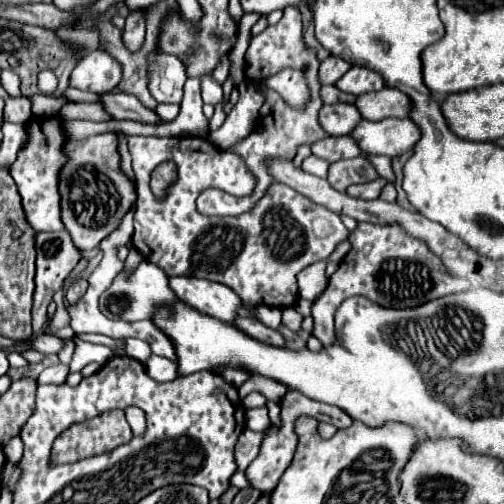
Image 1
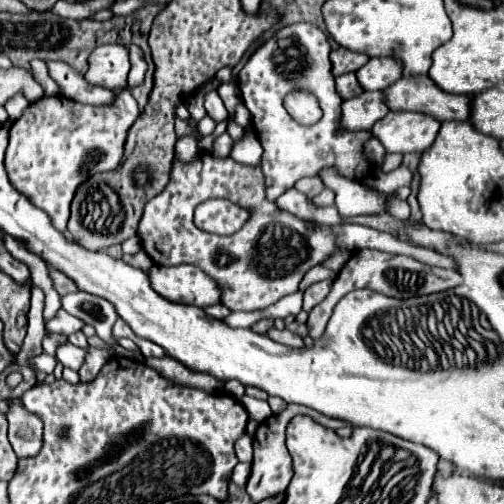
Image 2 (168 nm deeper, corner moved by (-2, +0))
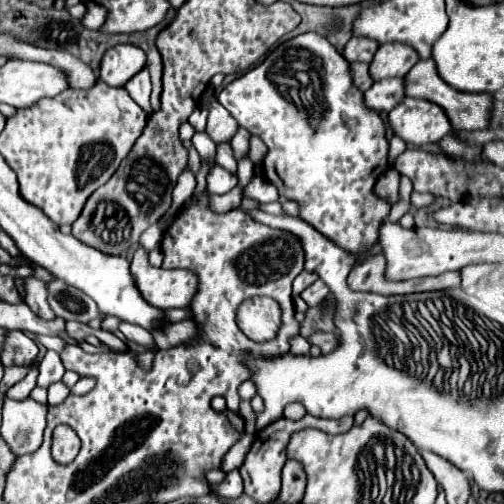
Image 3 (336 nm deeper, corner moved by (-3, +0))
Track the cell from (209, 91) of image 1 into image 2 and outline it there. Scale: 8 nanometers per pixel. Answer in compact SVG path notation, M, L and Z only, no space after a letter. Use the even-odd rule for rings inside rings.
M210 91L206 93L206 111L210 117L214 117L216 121L222 121L222 119L228 119L228 111L224 107L224 101L220 99L220 95L216 91Z

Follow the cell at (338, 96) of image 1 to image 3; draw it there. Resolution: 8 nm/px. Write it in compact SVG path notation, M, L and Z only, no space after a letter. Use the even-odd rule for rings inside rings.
M351 63L351 73L353 73L353 83L361 89L367 91L373 85L373 79L369 75L369 63Z

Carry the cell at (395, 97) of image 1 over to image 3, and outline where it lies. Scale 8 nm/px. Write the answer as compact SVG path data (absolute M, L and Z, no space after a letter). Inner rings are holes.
M421 59L407 75L405 75L405 93L409 97L417 97L417 99L427 99L433 101L437 105L441 105L447 111L447 117L453 125L453 129L457 131L475 131L475 129L489 129L491 127L491 97L479 97L481 93L463 93L453 89L451 85L447 85L439 73L437 73L437 65L433 59Z

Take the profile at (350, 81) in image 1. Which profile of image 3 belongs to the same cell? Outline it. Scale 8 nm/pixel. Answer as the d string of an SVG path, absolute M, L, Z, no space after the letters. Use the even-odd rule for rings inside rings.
M385 43L379 47L379 51L371 61L371 77L373 81L381 81L385 77L405 77L417 61L419 61L419 55L411 45Z

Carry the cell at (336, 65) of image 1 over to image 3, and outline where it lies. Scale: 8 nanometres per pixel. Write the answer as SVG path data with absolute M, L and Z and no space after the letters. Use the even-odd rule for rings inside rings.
M353 37L345 51L343 51L343 57L353 63L353 61L365 61L365 63L371 63L375 51L377 51L379 43L375 39L369 39L369 37Z

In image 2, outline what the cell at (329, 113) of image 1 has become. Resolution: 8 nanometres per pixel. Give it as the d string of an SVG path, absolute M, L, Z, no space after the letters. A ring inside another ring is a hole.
M364 91L342 103L342 127L346 131L370 131L370 127L388 113L382 93Z

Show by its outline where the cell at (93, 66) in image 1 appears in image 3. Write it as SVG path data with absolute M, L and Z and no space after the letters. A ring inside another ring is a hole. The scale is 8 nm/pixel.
M115 45L101 63L101 81L113 87L123 87L133 75L147 65L145 51L135 45Z

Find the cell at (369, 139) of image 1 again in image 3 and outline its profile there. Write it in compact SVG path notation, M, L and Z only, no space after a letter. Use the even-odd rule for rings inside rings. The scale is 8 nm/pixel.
M405 97L389 111L389 125L395 135L415 147L437 143L451 131L451 123L441 107L415 97Z

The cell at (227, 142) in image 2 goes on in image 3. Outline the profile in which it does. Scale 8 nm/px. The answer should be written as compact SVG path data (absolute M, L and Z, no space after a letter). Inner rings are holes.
M215 165L207 175L207 191L215 195L223 195L231 191L235 185L237 185L237 179L229 171L225 171L221 165Z

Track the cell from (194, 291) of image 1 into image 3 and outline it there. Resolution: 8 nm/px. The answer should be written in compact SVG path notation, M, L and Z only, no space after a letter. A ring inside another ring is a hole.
M139 247L133 255L133 261L131 261L131 275L135 279L135 287L137 291L141 293L141 297L151 303L153 307L159 307L159 309L173 309L173 307L187 307L191 303L191 295L197 293L197 275L191 273L191 271L183 271L183 269L173 269L173 271L167 271L167 269L157 269L153 267L148 260L148 252L143 247Z

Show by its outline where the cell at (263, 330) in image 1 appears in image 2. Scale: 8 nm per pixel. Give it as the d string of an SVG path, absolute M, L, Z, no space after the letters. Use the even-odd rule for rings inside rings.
M272 327L272 329L268 329L268 333L266 333L270 339L274 339L274 341L278 341L278 343L284 343L284 345L288 345L288 347L302 347L304 345L304 341L302 341L302 337L298 337L296 333L292 333L292 331L288 331L288 329L276 329L276 327Z

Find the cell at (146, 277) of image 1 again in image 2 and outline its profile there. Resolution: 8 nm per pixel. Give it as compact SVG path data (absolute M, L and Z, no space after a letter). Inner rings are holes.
M78 291L62 297L62 309L66 309L70 315L84 319L88 325L94 325L98 337L110 343L112 327L118 321L118 313L112 303L108 303L106 299L98 299L96 295Z

